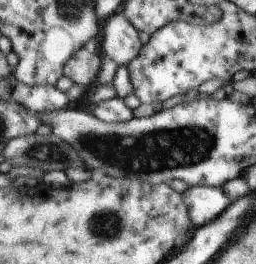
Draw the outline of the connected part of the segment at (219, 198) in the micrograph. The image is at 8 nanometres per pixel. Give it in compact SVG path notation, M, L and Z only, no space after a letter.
M189 186L182 195L191 213L193 229L217 219L232 203L223 189L214 187Z

